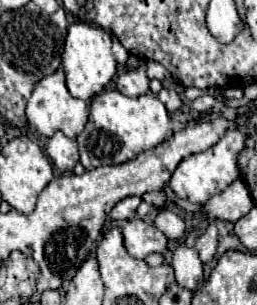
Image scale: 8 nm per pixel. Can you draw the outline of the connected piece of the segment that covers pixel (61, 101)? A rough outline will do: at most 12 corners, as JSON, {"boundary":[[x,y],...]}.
{"boundary":[[63,69],[43,77],[27,119],[45,137],[77,137],[87,103],[71,97]]}

